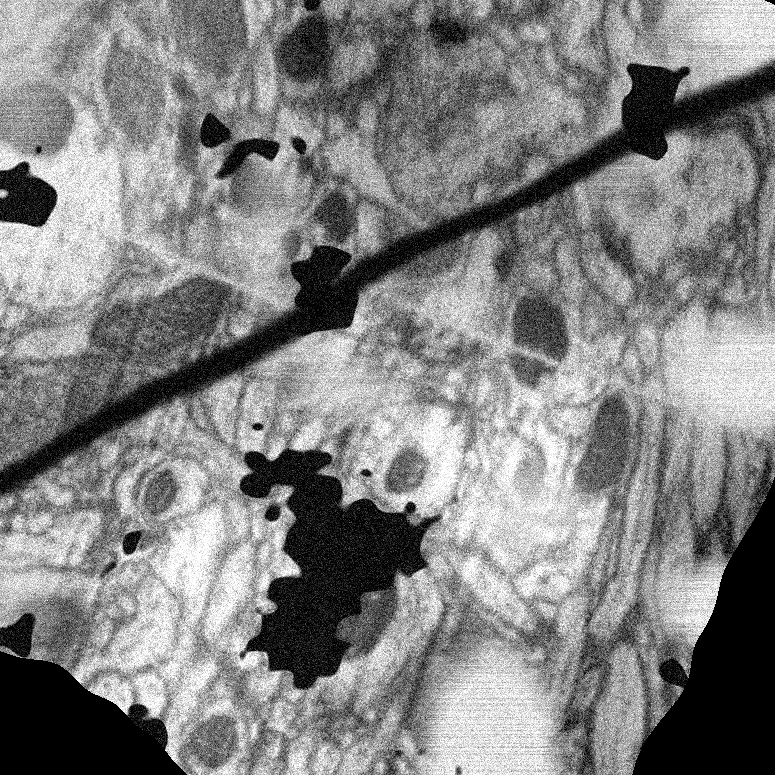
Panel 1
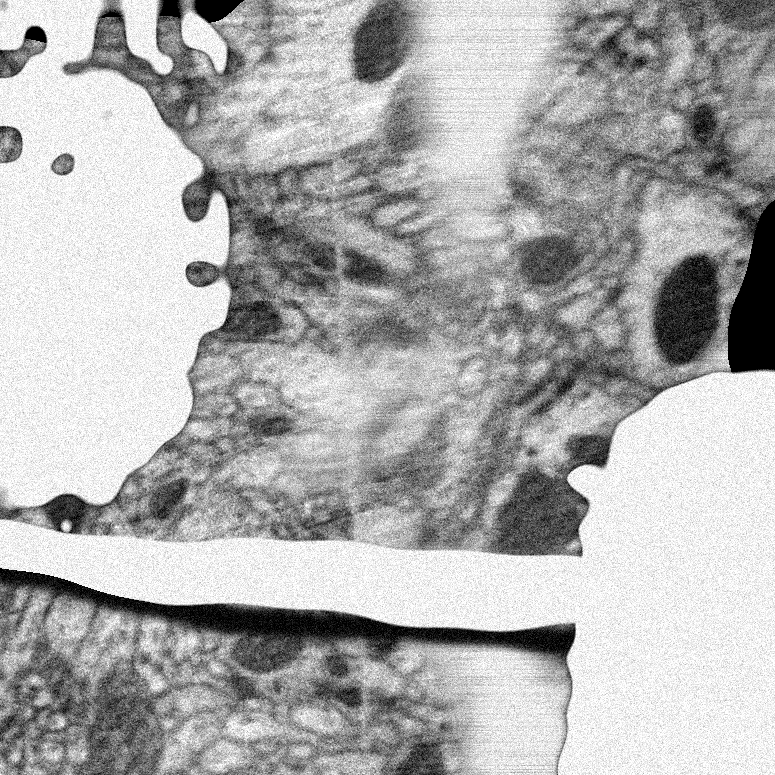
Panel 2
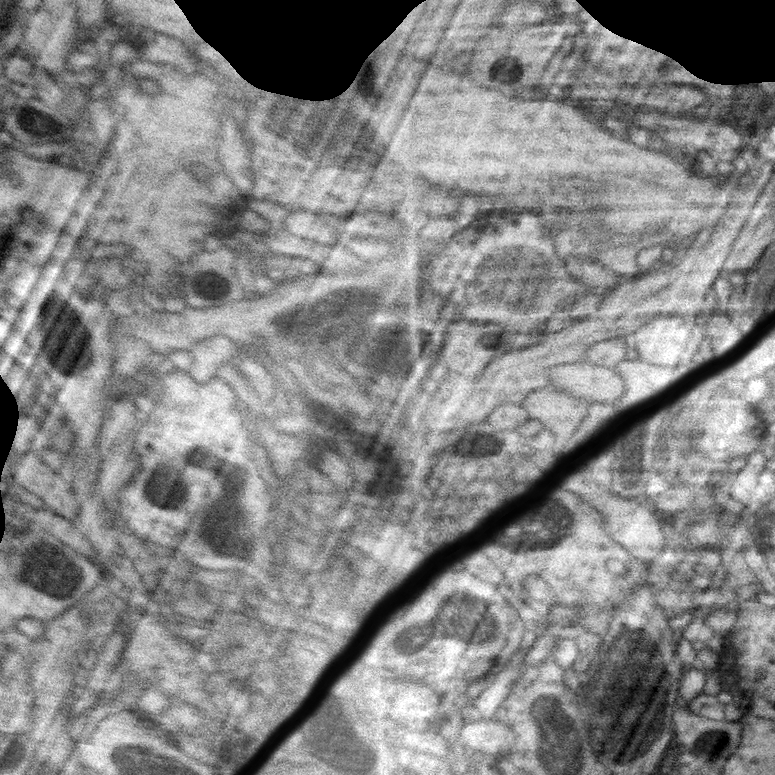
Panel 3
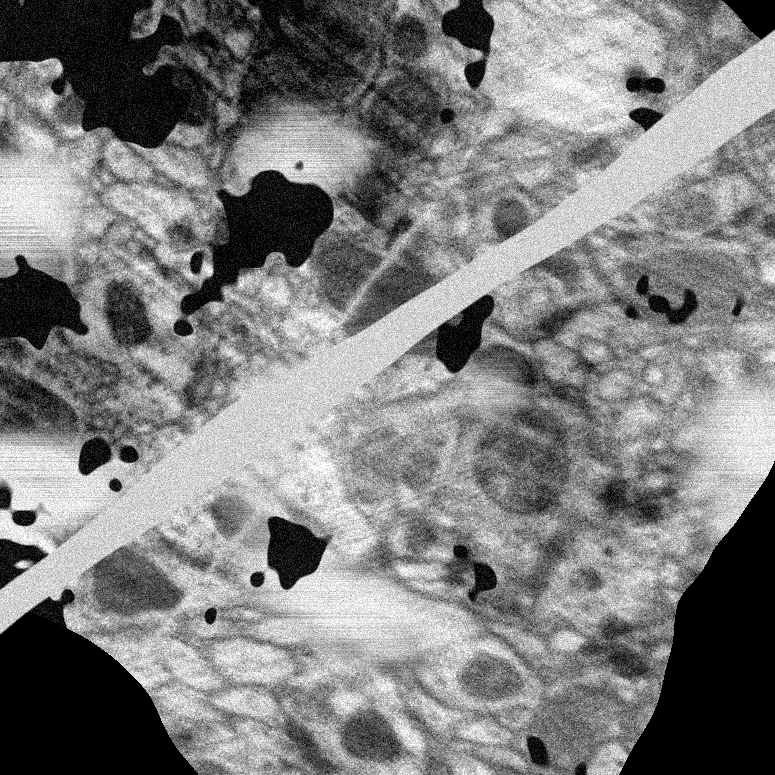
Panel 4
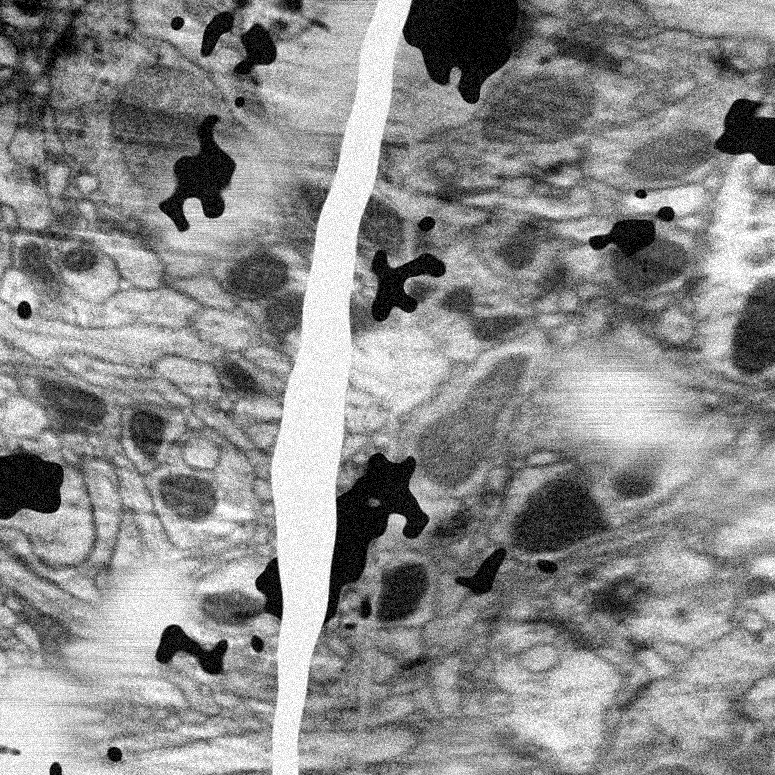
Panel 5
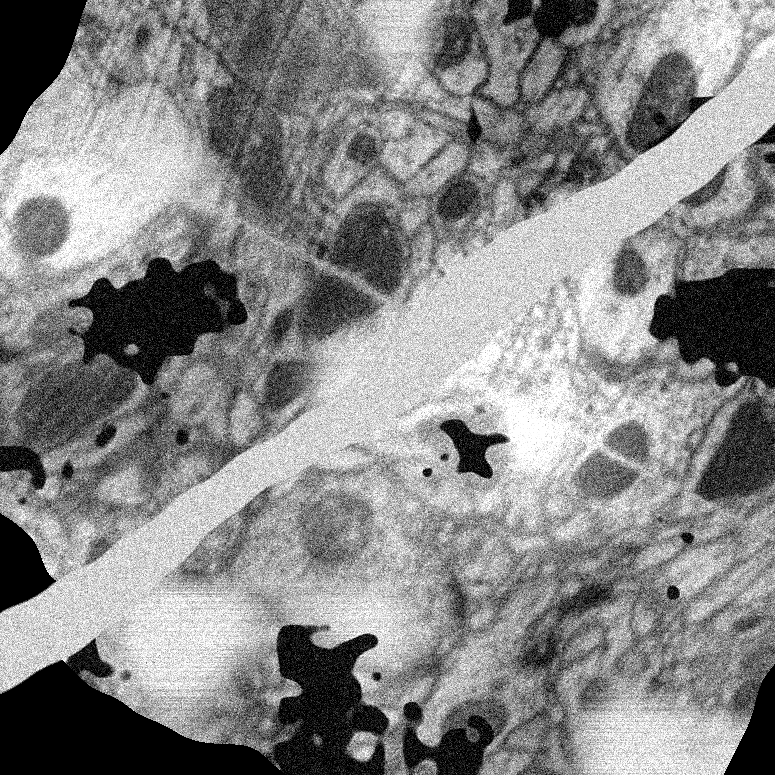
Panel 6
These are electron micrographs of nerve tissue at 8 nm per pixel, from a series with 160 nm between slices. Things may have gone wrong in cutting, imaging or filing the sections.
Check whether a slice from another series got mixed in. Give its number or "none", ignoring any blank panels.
none

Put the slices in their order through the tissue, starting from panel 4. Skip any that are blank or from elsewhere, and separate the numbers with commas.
4, 6, 1, 5, 2, 3

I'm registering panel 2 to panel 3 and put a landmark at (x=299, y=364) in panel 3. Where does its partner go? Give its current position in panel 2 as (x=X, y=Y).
(x=454, y=349)

